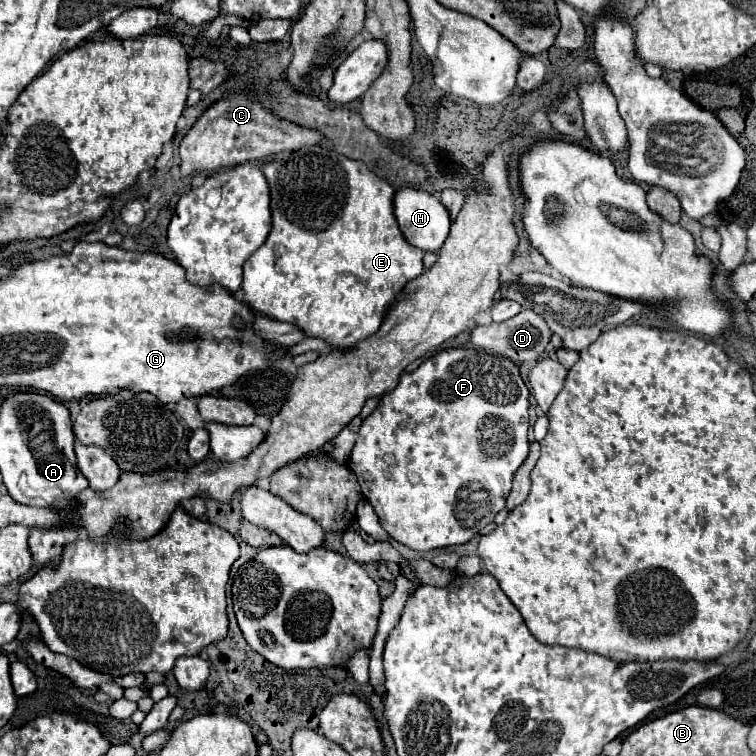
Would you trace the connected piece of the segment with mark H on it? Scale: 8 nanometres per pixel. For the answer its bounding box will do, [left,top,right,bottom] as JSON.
[394,188,452,252]

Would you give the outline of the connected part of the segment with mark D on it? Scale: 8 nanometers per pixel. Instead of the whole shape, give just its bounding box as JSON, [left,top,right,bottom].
[470,310,550,364]

